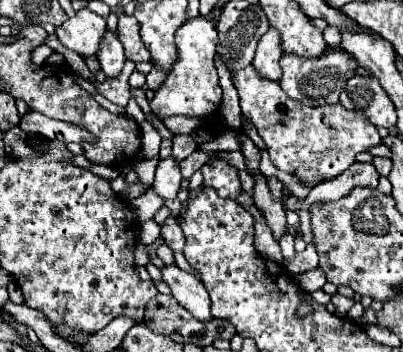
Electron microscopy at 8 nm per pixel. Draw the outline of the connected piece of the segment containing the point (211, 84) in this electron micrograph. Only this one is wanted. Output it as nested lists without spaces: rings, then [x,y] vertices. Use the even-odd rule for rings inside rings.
[[[197,16],[185,22],[175,32],[179,60],[157,90],[155,98],[151,100],[151,110],[161,118],[167,116],[195,116],[201,118],[205,124],[213,124],[219,118],[219,104],[221,104],[221,86],[217,78],[217,70],[213,64],[215,48],[217,48],[217,28],[211,20]]]

